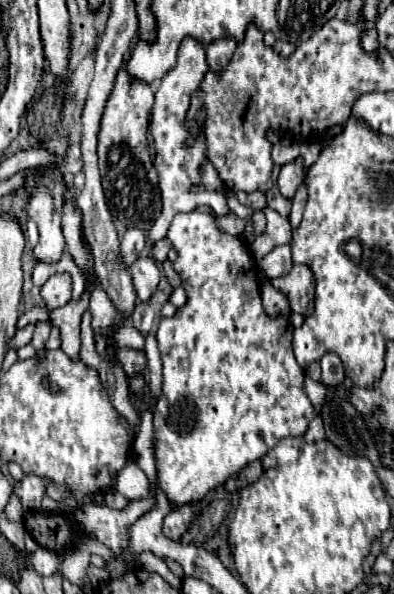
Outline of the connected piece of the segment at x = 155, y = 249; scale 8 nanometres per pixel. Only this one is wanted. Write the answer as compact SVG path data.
M165 237L165 239L161 239L161 241L155 241L155 243L153 243L153 247L151 247L151 257L153 257L155 261L163 263L163 261L167 259L169 249L171 249L171 241L169 241L167 237Z

